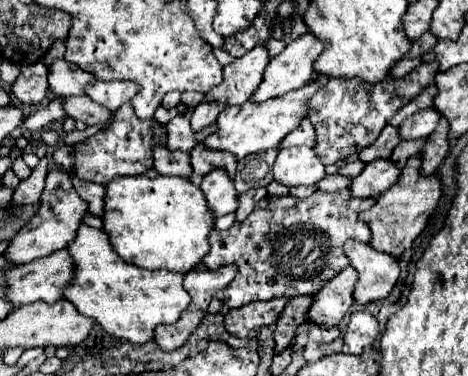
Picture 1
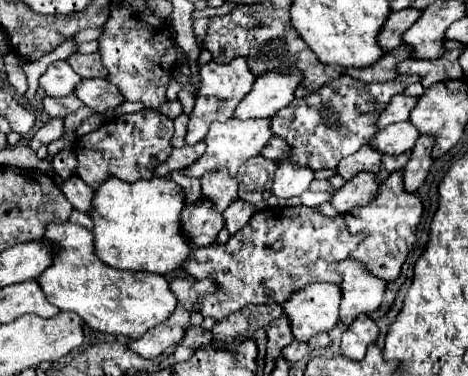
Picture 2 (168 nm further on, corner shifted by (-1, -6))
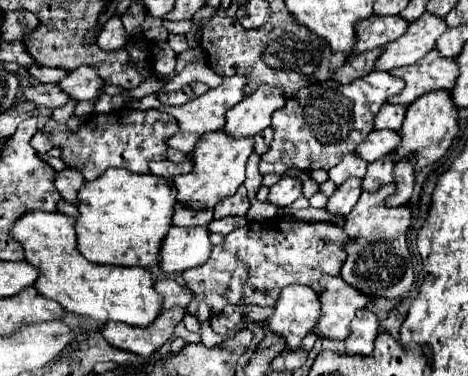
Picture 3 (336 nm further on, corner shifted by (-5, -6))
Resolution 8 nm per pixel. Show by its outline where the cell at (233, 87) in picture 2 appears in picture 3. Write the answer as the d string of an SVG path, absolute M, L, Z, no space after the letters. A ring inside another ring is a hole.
M233 75L233 77L223 77L223 83L215 89L209 89L205 95L193 99L193 101L187 101L185 105L181 107L169 107L163 105L156 97L156 94L148 95L140 101L133 103L133 109L147 110L150 108L156 108L165 113L173 115L177 121L179 121L179 133L173 135L171 139L167 139L167 147L171 149L177 149L181 153L191 153L193 151L193 145L195 141L203 135L203 133L211 133L211 131L219 131L223 125L225 125L225 113L235 107L241 99L243 99L243 87L245 87L245 77L243 75Z

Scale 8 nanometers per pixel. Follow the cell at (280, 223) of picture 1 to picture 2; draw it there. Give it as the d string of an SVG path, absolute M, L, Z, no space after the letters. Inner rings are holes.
M265 207L257 211L249 223L233 233L227 243L213 243L207 249L195 249L183 269L195 279L213 279L221 285L217 295L203 297L197 311L217 321L241 311L245 305L285 303L293 293L309 283L339 283L335 265L365 239L365 235L349 233L343 215L327 217L317 207Z

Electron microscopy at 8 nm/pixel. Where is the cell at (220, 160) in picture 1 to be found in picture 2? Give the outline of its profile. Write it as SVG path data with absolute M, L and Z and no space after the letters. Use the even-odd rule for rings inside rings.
M207 171L201 177L203 197L215 203L217 211L225 211L237 199L237 179L229 175L229 171Z

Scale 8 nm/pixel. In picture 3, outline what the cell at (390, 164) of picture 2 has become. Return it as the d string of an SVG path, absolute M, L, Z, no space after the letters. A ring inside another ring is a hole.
M387 155L385 159L377 159L367 165L367 173L363 177L361 189L363 191L377 191L381 185L393 183L393 155Z

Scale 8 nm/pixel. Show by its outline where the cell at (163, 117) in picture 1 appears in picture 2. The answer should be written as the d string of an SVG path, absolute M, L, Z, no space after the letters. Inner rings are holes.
M167 101L167 103L163 103L163 105L159 107L159 111L161 111L163 115L169 115L169 119L175 119L177 115L183 113L183 107L181 107L179 101Z

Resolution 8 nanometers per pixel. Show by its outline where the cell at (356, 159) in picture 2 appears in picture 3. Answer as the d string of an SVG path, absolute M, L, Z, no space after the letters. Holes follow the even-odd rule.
M345 155L331 171L329 171L329 179L335 183L335 185L341 185L345 179L349 177L363 177L365 175L365 169L367 169L367 163L355 155Z

